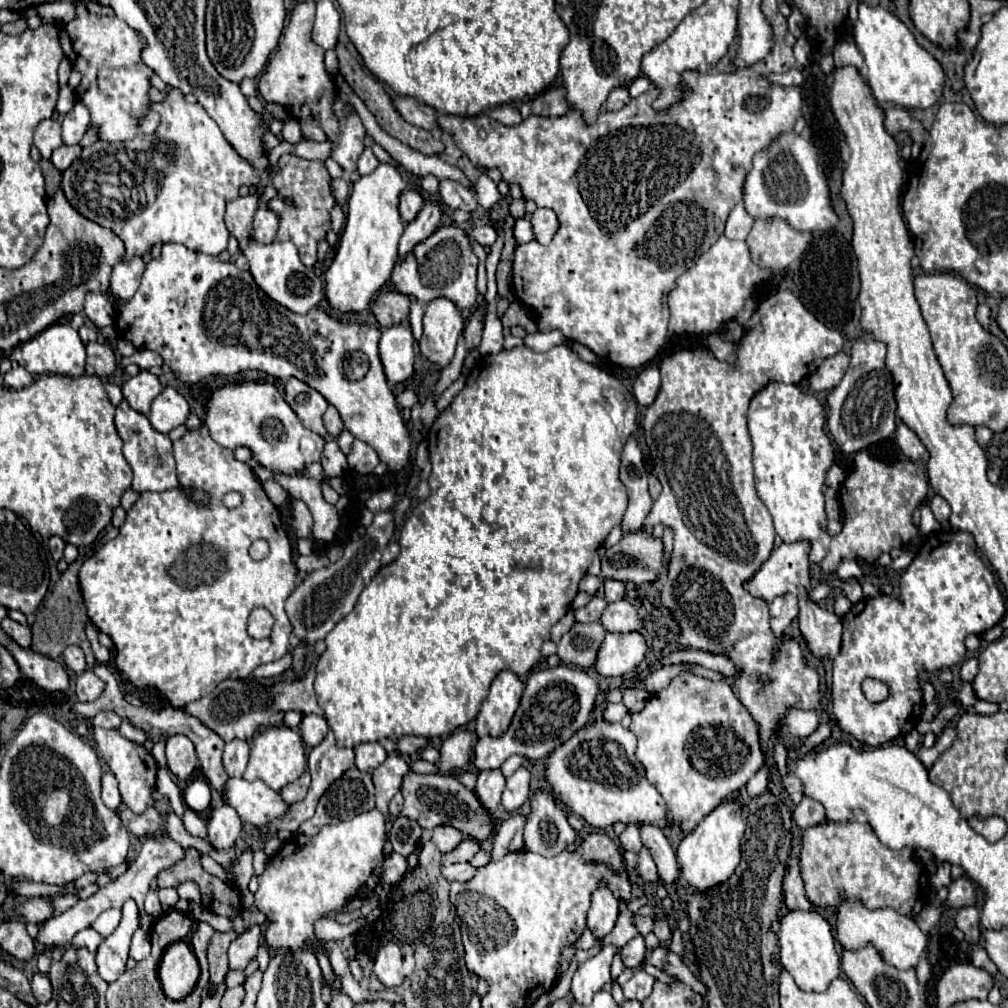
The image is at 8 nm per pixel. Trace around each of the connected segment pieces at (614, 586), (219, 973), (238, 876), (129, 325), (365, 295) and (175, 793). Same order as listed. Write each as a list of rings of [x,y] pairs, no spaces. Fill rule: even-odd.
[[[604,580],[604,596],[608,602],[616,602],[620,598],[624,598],[624,584],[618,580]]]
[[[216,932],[210,946],[208,946],[208,964],[210,964],[210,982],[214,984],[222,984],[226,972],[228,972],[228,958],[226,958],[226,950],[230,946],[230,942],[236,938],[236,932],[226,932],[220,934]]]
[[[246,849],[237,857],[233,865],[233,876],[240,890],[248,888],[248,884],[254,876],[252,849]]]
[[[168,242],[162,246],[162,254],[150,260],[140,288],[134,298],[118,306],[116,328],[130,340],[136,348],[158,352],[164,362],[172,368],[174,376],[184,384],[194,384],[210,374],[238,374],[242,370],[262,370],[268,376],[288,380],[296,376],[308,386],[316,388],[332,406],[338,408],[346,430],[350,430],[358,440],[374,446],[380,460],[388,464],[390,470],[400,470],[408,464],[410,436],[406,424],[398,412],[394,394],[386,384],[382,362],[378,358],[378,338],[380,330],[374,326],[344,324],[330,318],[324,310],[312,308],[308,314],[296,314],[272,298],[268,298],[254,282],[248,270],[238,270],[234,262],[222,262],[218,256],[208,256],[190,250],[182,244]],[[358,354],[358,380],[346,376],[346,360]]]
[[[380,164],[372,174],[354,182],[348,200],[346,226],[340,236],[336,256],[324,274],[324,294],[334,310],[344,314],[364,312],[390,280],[392,268],[398,260],[398,238],[404,230],[398,214],[398,198],[402,190],[406,190],[406,182],[394,164]]]
[[[164,758],[160,760],[156,786],[158,786],[158,792],[160,792],[162,796],[168,796],[168,798],[170,798],[170,804],[172,804],[174,812],[176,812],[178,818],[182,820],[182,818],[184,818],[184,810],[186,810],[186,808],[184,808],[184,800],[182,800],[182,792],[180,792],[180,788],[176,786],[176,782],[172,780],[172,776],[170,776],[166,764],[164,764]]]

